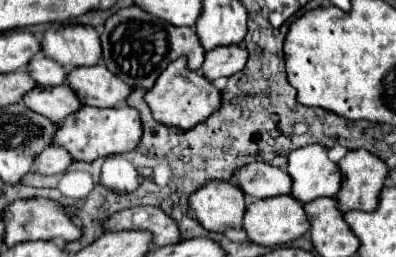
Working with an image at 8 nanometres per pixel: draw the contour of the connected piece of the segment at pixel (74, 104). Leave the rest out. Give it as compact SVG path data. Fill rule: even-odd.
M66 83L48 89L34 87L24 95L24 105L38 115L46 115L54 123L60 123L66 115L80 109L78 97L70 91L70 87L66 87Z

